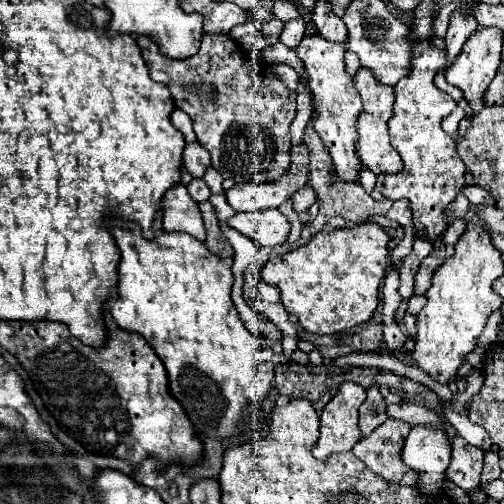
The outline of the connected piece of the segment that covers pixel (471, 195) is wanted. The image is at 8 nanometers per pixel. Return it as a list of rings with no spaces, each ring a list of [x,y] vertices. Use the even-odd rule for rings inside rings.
[[[473,184],[473,186],[465,186],[461,192],[467,196],[467,200],[469,200],[473,206],[479,206],[479,204],[495,204],[495,200],[491,198],[491,194],[485,192],[483,188],[475,186],[475,184]]]

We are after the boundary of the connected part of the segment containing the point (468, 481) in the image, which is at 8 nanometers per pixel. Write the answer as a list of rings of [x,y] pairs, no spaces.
[[[455,436],[451,460],[453,464],[447,468],[447,478],[467,492],[477,490],[483,470],[483,450],[467,444],[461,436]]]

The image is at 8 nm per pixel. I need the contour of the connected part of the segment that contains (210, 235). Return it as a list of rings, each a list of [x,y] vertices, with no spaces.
[[[201,202],[199,204],[201,214],[203,214],[203,222],[207,228],[207,238],[205,238],[205,246],[215,252],[217,256],[233,256],[231,244],[227,238],[223,238],[221,226],[219,226],[219,218],[215,212],[215,206],[211,202]]]

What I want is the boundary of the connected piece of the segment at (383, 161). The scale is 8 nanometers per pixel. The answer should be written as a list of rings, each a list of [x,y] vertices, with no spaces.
[[[359,68],[357,74],[353,76],[353,84],[361,94],[363,100],[363,110],[355,122],[355,130],[357,130],[357,156],[359,160],[369,166],[369,170],[373,172],[401,172],[403,168],[403,160],[399,156],[399,152],[391,146],[389,142],[389,132],[387,132],[387,120],[393,114],[393,88],[385,86],[385,84],[377,84],[377,80],[373,80],[373,72],[369,72],[369,68]]]

